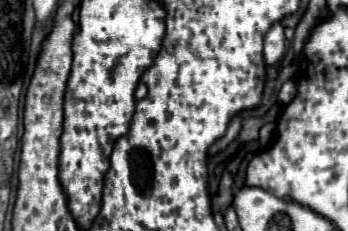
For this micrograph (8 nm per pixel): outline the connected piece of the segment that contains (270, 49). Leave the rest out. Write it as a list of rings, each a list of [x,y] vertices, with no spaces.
[[[275,23],[267,33],[265,33],[265,49],[263,49],[263,57],[265,57],[265,63],[267,65],[273,65],[280,61],[285,53],[286,38],[284,35],[284,29]]]

